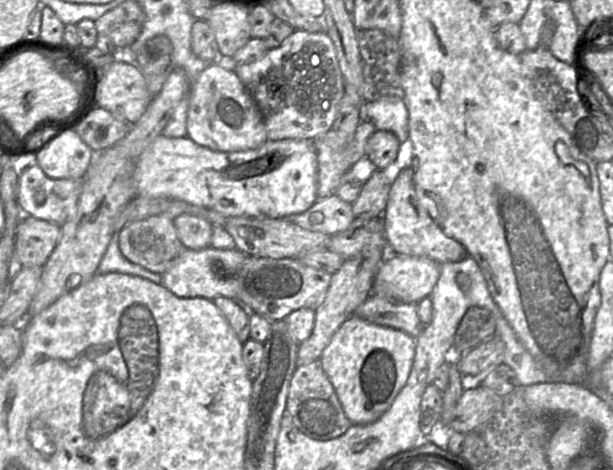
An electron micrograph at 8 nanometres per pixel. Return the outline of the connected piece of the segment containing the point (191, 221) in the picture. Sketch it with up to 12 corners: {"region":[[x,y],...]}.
{"region":[[183,213],[174,219],[186,248],[211,246],[213,225]]}

